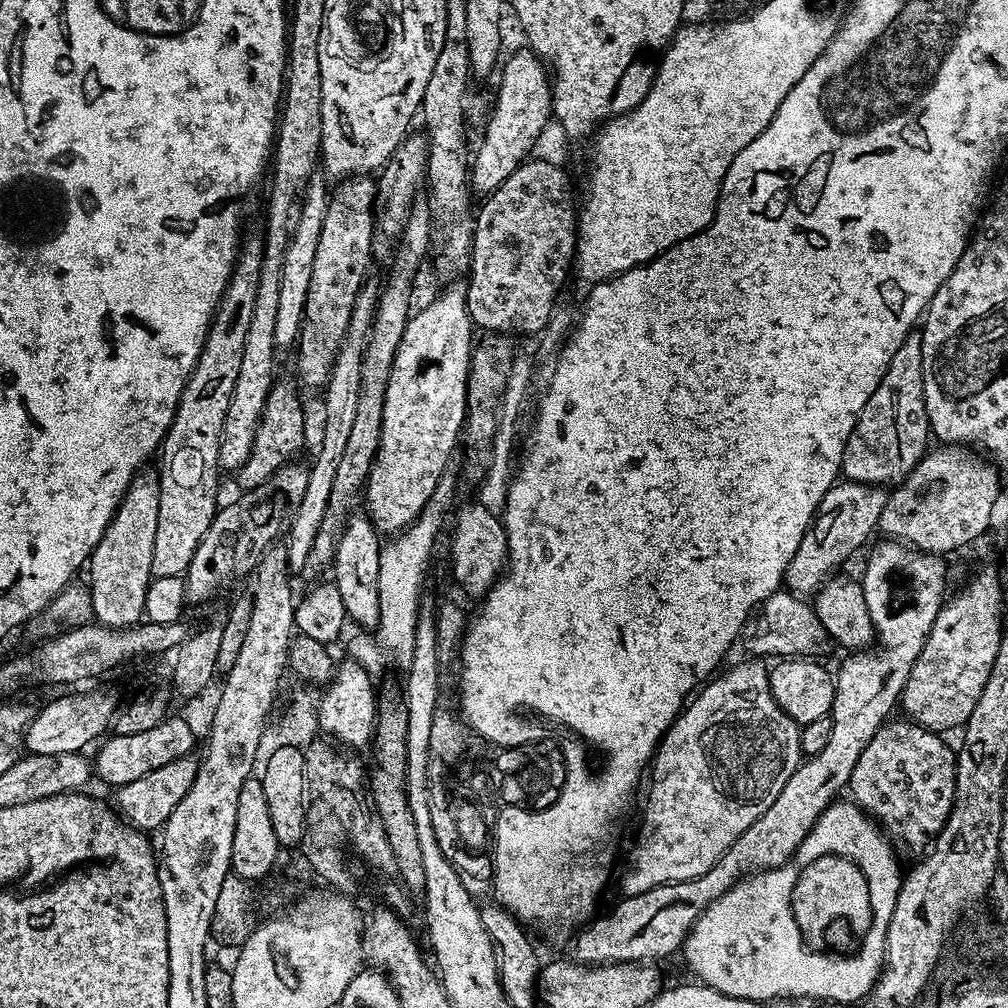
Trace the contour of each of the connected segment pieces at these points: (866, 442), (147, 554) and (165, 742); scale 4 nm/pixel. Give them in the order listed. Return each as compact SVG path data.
M909 334L902 342L902 346L898 346L898 354L894 354L890 366L886 366L886 374L882 374L882 382L878 382L878 390L870 394L850 434L840 463L843 479L854 484L896 486L909 476L925 452L929 451L928 440L930 441L930 429L922 390L922 342L919 335Z
M145 466L132 477L120 505L110 518L98 546L88 557L87 587L92 594L95 623L108 628L129 628L141 623L148 584L153 580L154 533L158 530L158 494L160 474L155 467Z
M172 714L166 717L158 725L150 730L138 732L136 735L111 735L100 745L98 758L93 761L93 769L96 776L112 785L112 788L124 786L137 778L141 778L148 772L164 766L174 759L189 755L194 749L196 737L190 726L184 722L180 714Z

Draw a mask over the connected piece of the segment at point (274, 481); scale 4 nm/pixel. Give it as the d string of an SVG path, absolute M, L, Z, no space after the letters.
M289 462L270 474L266 482L262 482L256 488L249 488L241 491L240 497L233 504L228 504L217 511L216 517L210 522L210 530L202 538L198 550L194 550L194 556L190 558L190 564L187 572L184 573L184 599L189 605L204 604L227 580L232 580L235 576L247 577L255 569L256 564L260 561L260 556L267 548L273 547L273 544L279 534L281 534L292 523L293 516L302 502L303 495L306 491L306 484L309 472L309 465L296 464Z

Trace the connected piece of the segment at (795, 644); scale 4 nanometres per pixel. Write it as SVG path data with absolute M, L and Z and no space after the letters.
M787 590L766 598L755 613L754 619L744 625L742 645L752 658L808 658L819 655L820 647L830 637L816 617L815 607Z

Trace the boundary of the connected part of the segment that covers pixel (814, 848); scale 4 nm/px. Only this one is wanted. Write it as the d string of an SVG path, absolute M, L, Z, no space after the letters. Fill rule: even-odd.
M844 798L837 799L835 802L829 804L828 808L824 812L821 812L818 819L814 822L814 826L806 834L806 838L802 838L802 842L798 846L798 850L795 852L795 854L793 854L793 856L790 859L788 859L788 861L786 861L785 864L783 864L782 866L778 866L777 868L766 868L766 869L764 869L763 872L753 872L753 873L737 880L737 882L734 886L730 886L730 890L726 890L726 892L724 894L722 894L718 898L714 898L714 902L710 902L710 904L708 906L706 906L704 913L702 913L702 915L700 915L700 917L698 917L698 919L695 920L695 922L693 922L692 929L690 929L690 931L688 931L688 936L685 937L685 939L684 939L684 943L682 945L682 953L684 952L684 960L686 963L688 963L689 970L692 971L694 975L696 975L693 977L695 977L695 979L697 981L699 981L699 983L705 984L706 986L710 986L711 988L713 988L714 990L718 990L722 994L728 994L730 996L730 998L746 998L747 1000L755 1000L757 1002L763 1002L763 1000L784 1000L787 998L787 996L805 996L805 998L808 1000L833 1000L833 1002L836 1004L852 1004L855 1002L855 1000L857 1000L857 1002L863 1001L865 999L865 997L867 997L868 993L871 992L872 987L874 987L876 984L876 979L878 979L878 977L880 976L881 968L884 967L884 951L886 950L886 930L888 929L888 923L890 922L890 914L894 914L894 906L896 905L896 899L898 898L898 894L900 893L900 885L902 883L902 871L900 872L900 864L898 861L896 861L895 850L897 851L897 849L894 847L893 841L891 839L889 839L889 837L886 835L884 829L881 828L880 825L877 824L876 821L873 820L872 817L869 816L867 812L863 812L863 810L861 810L856 805L856 803L853 802L851 799L848 799L848 798L845 798L845 800L843 800L843 799ZM820 856L843 856L845 859L851 860L853 863L855 863L857 865L857 867L860 868L860 870L864 874L864 877L866 878L866 886L870 890L870 910L872 911L872 921L870 922L870 926L868 927L868 932L859 941L858 947L851 954L836 955L836 954L829 954L827 951L824 951L824 950L813 950L806 943L804 935L801 934L801 932L798 930L798 922L796 921L796 918L795 918L794 914L792 913L792 891L794 890L796 883L798 882L798 878L800 877L802 872L804 870L806 870L806 868L808 866L810 866L810 864L812 862L819 859Z

